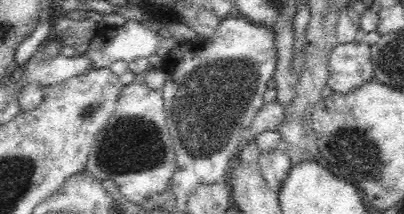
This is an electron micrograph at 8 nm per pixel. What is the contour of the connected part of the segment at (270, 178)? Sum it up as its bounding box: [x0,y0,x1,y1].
[258,147,292,193]

